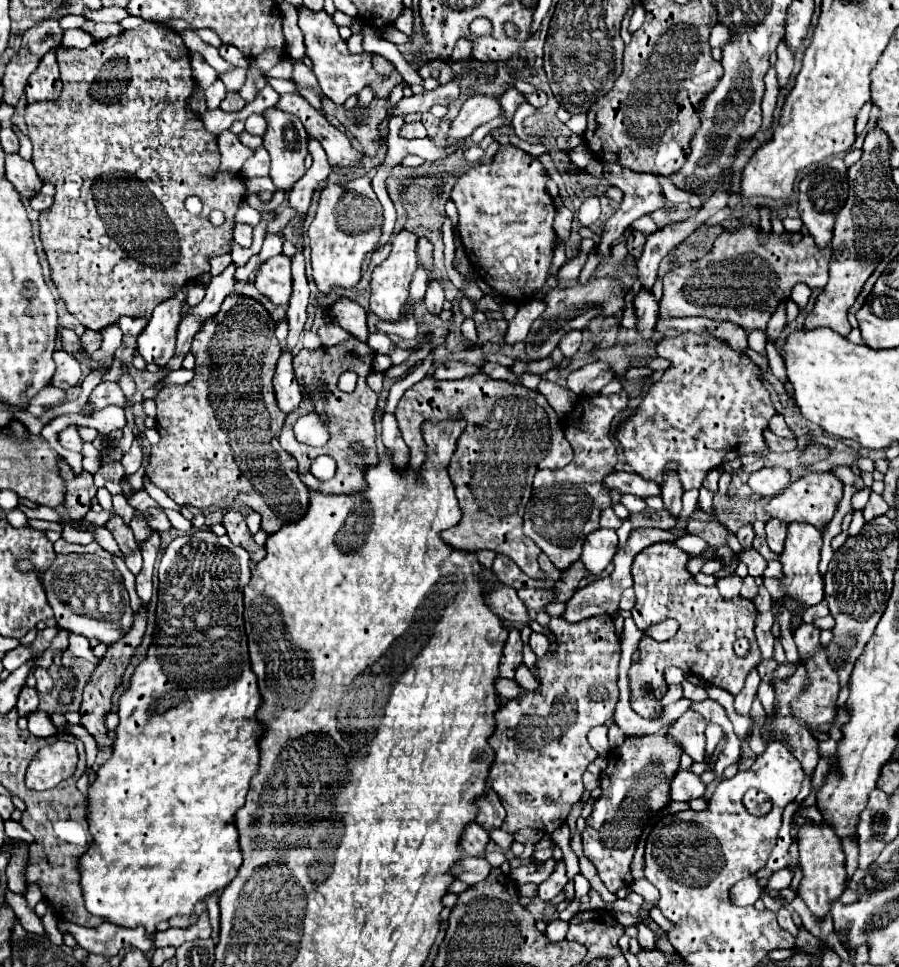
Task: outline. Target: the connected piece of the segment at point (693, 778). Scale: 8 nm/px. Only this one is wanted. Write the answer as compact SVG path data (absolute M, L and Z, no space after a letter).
M680 771L672 779L672 801L692 801L698 797L704 797L706 783L700 779L700 775Z

